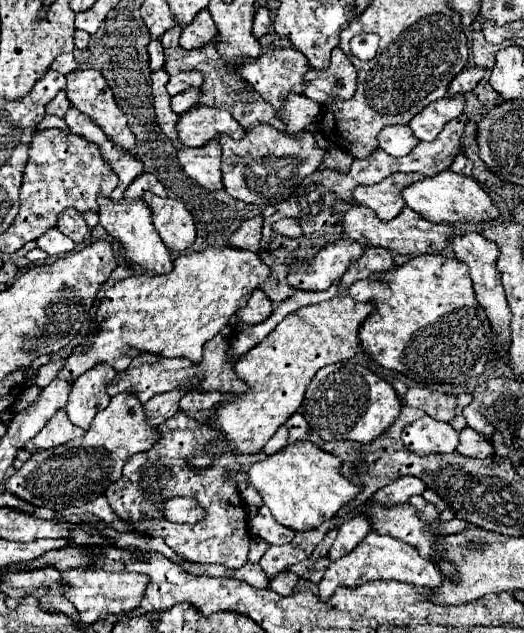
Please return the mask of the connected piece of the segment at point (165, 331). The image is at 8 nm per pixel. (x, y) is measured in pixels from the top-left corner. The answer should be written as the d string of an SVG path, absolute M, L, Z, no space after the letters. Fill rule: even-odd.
M230 246L222 248L206 248L198 254L178 256L174 260L174 270L162 276L148 276L148 274L134 274L102 294L102 300L96 310L96 320L92 328L90 342L80 344L72 356L68 356L64 370L58 372L58 378L74 384L86 370L104 362L110 364L116 372L124 372L138 354L152 352L164 358L188 358L190 362L198 364L202 360L202 346L212 340L222 328L230 322L230 318L244 308L248 296L262 284L270 274L270 268L260 260L258 254L248 250L234 250Z

